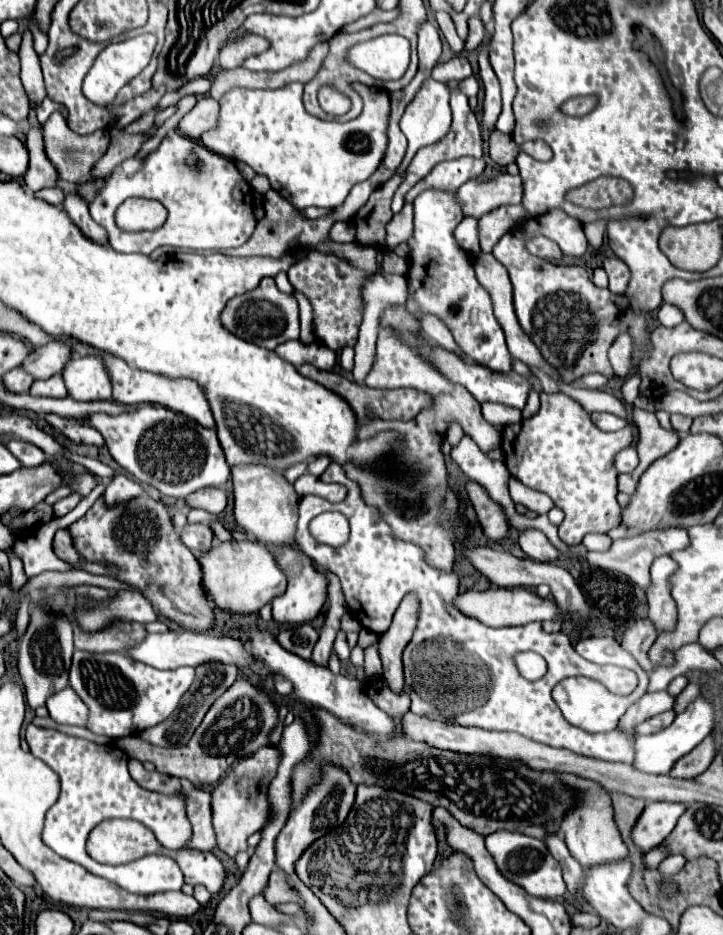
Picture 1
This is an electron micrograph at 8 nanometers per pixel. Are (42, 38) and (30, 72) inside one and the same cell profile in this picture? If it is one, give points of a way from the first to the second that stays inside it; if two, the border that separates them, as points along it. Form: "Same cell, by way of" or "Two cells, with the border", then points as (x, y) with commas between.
Two cells, with the border (30, 30), (32, 32), (34, 48), (38, 55)

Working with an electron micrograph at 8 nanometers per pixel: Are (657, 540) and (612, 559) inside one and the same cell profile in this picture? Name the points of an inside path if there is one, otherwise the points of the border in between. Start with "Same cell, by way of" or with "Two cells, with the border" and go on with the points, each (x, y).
Same cell, by way of (633, 546)

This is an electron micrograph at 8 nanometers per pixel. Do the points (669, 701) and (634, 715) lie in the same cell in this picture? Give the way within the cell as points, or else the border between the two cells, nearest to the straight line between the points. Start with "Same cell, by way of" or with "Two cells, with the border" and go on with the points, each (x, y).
Same cell, by way of (650, 703)

